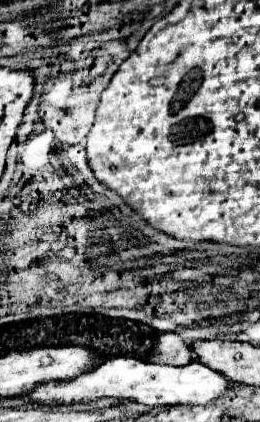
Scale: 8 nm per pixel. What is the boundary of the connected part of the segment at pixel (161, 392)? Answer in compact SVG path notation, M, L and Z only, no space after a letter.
M109 358L99 368L95 368L89 374L83 374L75 380L63 382L63 384L47 384L43 388L37 388L35 392L29 392L31 402L39 404L69 404L69 402L87 402L97 398L117 398L117 400L137 400L139 404L147 406L165 406L165 404L179 404L179 406L197 406L197 404L209 404L215 398L225 396L235 384L223 376L221 372L215 372L201 362L191 362L187 366L165 366L165 364L151 364L137 358Z

